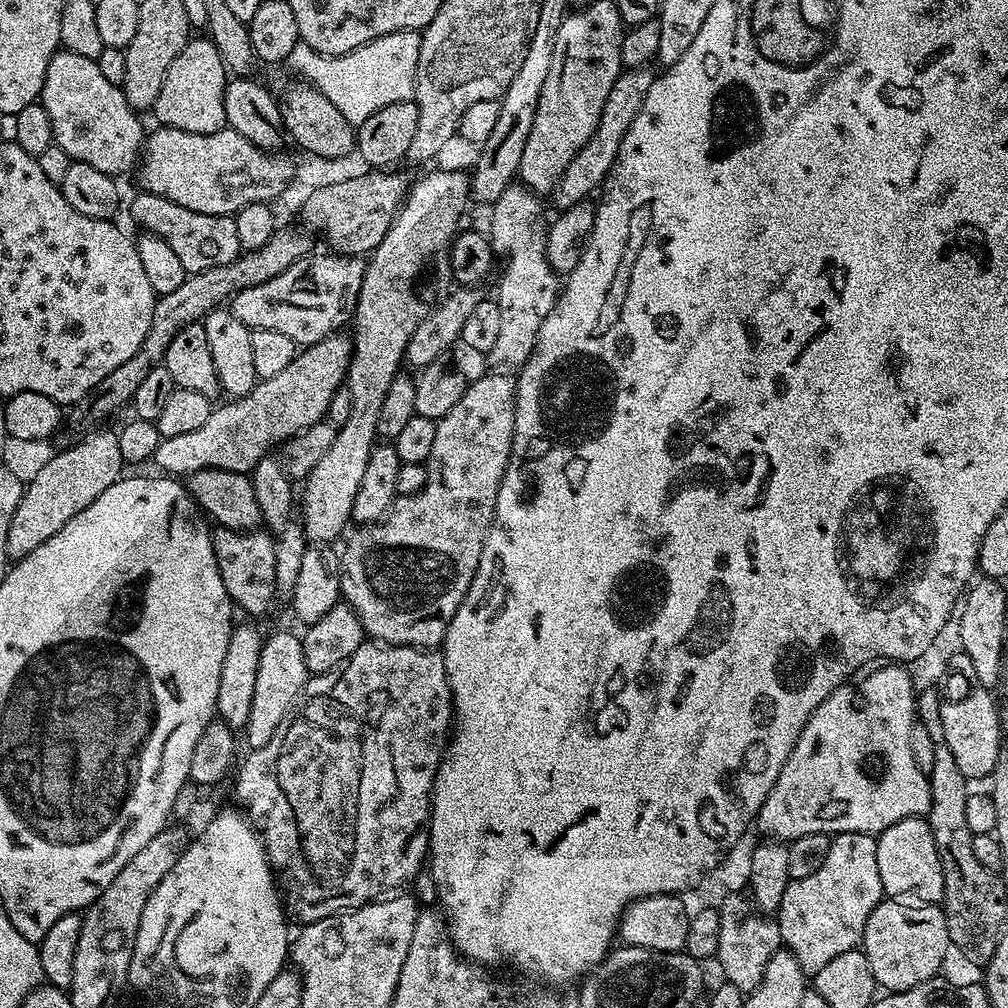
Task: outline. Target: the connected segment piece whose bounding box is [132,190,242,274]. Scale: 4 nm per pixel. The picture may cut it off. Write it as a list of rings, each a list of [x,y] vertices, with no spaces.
[[[143,190],[137,193],[132,200],[133,222],[141,224],[145,233],[162,238],[162,242],[166,242],[166,246],[170,246],[170,250],[178,254],[185,273],[226,266],[240,255],[242,249],[238,242],[238,226],[232,216],[198,214],[198,210],[186,210],[186,206],[170,202],[170,198],[162,198],[158,194],[150,194]]]

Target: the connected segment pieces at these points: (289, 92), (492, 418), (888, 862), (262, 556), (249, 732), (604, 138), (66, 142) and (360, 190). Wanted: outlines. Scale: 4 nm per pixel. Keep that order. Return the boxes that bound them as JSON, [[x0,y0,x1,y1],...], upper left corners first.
[[279,82,356,160],[339,370,516,650],[878,816,944,905],[212,527,278,616],[242,632,310,749],[550,66,656,210],[39,50,146,178],[303,170,410,256]]

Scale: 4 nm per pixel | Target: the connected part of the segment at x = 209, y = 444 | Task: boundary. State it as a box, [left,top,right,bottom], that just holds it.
[151,334,352,478]

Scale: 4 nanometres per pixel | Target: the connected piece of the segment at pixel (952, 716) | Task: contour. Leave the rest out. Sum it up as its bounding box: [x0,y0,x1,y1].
[938,650,1002,782]

